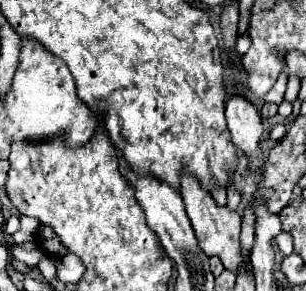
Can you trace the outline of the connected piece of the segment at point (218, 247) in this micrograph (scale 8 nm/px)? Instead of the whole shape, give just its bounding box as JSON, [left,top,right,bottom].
[181,175,245,275]

